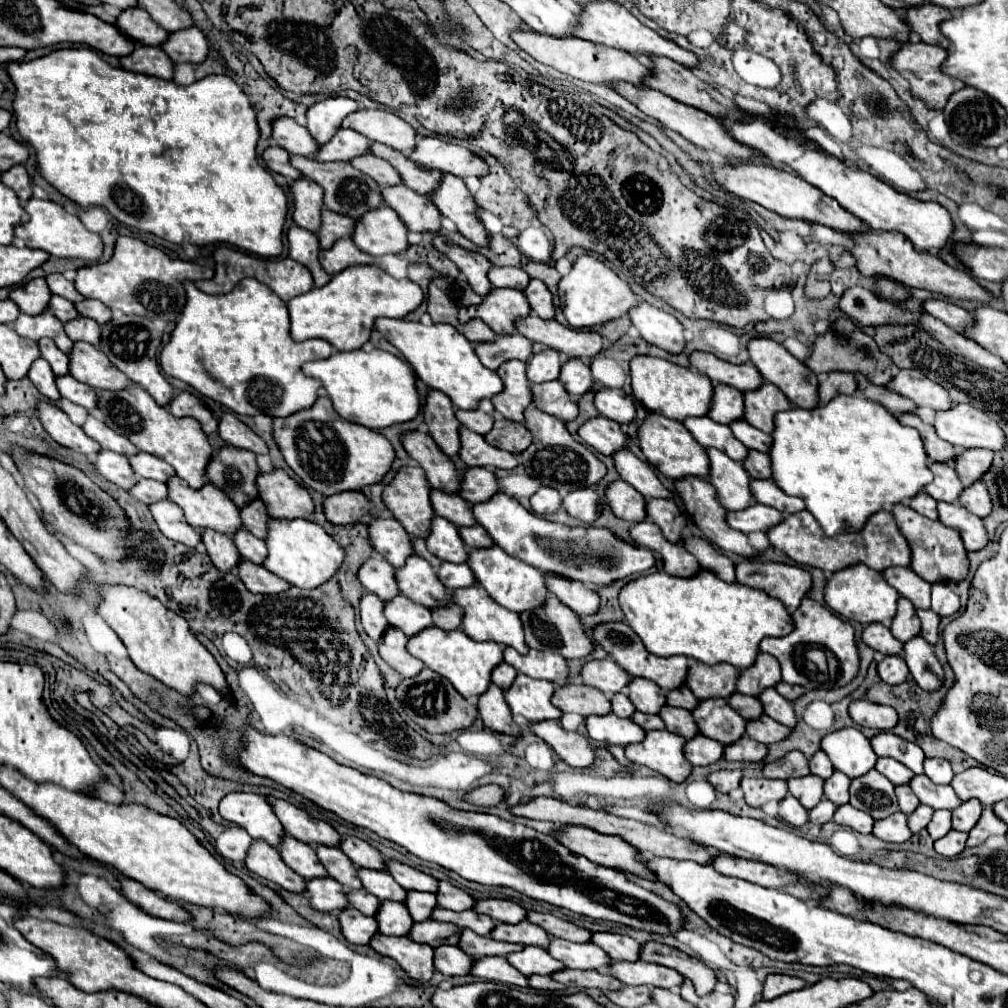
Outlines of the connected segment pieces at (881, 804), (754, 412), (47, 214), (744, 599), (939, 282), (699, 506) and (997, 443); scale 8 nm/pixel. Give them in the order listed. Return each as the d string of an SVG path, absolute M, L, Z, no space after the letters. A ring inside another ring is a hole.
M869 770L867 774L851 780L851 804L867 814L871 814L875 820L885 818L899 810L897 798L893 792L893 784L879 774L877 770Z
M769 382L761 384L757 390L743 392L743 398L745 398L745 420L767 434L773 432L773 414L791 408L785 394L781 394L781 390L777 390L777 386Z
M31 198L25 206L25 212L29 214L29 222L19 224L15 228L15 238L19 242L23 242L25 246L39 248L39 250L45 250L53 256L63 256L63 258L85 258L89 262L99 260L99 256L103 252L103 242L101 242L99 234L89 232L75 214L69 214L57 202Z
M699 570L691 578L677 578L669 576L665 572L653 572L639 576L625 584L619 592L619 604L625 614L625 622L635 630L635 634L643 640L645 648L655 656L689 656L695 660L701 660L705 664L717 664L717 662L729 662L735 668L747 668L753 664L759 642L765 636L787 636L793 630L791 614L785 610L783 602L777 598L771 598L767 592L749 588L739 582L723 582L709 570Z
M869 230L869 234L861 234L861 238L853 238L855 246L851 248L857 268L865 276L887 276L903 286L909 288L923 288L933 294L943 294L953 300L977 300L977 302L997 302L997 298L981 288L969 274L963 270L957 270L949 264L945 264L939 256L933 254L917 254L913 250L913 244L907 238L901 238L901 234L885 234L879 230Z
M689 476L689 478L675 480L673 486L675 486L677 494L681 496L681 500L683 500L683 504L685 504L685 510L695 518L697 526L703 530L703 534L707 536L707 540L709 540L711 544L715 544L715 546L721 548L721 550L735 552L735 554L739 554L739 556L747 556L747 558L755 556L755 550L749 546L747 536L745 536L743 532L737 532L737 530L733 530L733 528L727 526L727 522L725 522L727 510L725 510L723 506L717 506L717 500L713 498L713 488L709 486L707 480L697 478L697 476L693 476L693 478Z
M953 404L949 410L939 410L933 426L937 436L951 442L955 448L1001 450L1005 446L997 422L969 404Z

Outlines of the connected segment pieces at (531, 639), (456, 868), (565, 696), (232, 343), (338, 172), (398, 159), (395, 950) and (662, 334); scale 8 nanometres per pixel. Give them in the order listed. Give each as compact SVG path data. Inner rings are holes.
M547 594L543 606L521 612L519 618L523 622L525 642L527 642L529 648L549 650L549 652L561 654L563 658L583 658L593 650L593 642L589 640L589 636L581 628L581 622L577 618L577 614L569 606L561 604L553 594Z
M245 726L243 736L245 750L239 754L237 762L245 770L271 778L321 808L335 812L343 820L407 848L421 860L449 868L465 880L487 886L507 886L529 898L543 900L595 920L621 922L647 932L673 934L681 928L681 914L677 906L629 882L621 870L599 866L585 856L573 854L553 836L541 834L523 824L507 822L493 814L455 810L433 796L401 792L389 782L337 764L327 754L299 744L285 734L269 736L257 732L253 726Z
M575 684L561 686L555 690L551 702L563 712L575 712L581 716L591 716L591 714L601 716L611 712L609 698L601 690L589 686L575 686Z
M255 278L241 280L229 294L221 296L205 294L193 282L183 282L183 288L187 294L187 302L179 314L169 342L163 346L159 356L165 374L187 382L203 396L209 396L215 402L227 406L229 410L247 416L285 416L303 410L305 406L311 406L315 402L315 398L319 396L321 382L305 376L301 372L301 364L307 360L327 358L333 352L333 348L325 340L291 340L287 304L281 298L277 298L277 294L273 294L265 284L257 282Z
M291 156L291 166L295 166L305 178L317 182L325 190L323 204L337 214L345 214L353 220L359 220L361 214L365 214L367 210L383 204L379 184L373 182L373 178L369 178L369 176L365 178L365 174L361 174L359 170L349 166L349 162L317 162L313 158Z
M371 142L369 146L369 152L387 160L399 174L401 174L401 182L419 192L419 194L431 194L435 190L435 182L441 178L441 172L439 170L429 170L429 168L423 168L419 166L417 162L409 160L407 156L403 156L401 152L385 146L385 144L377 144L377 142Z
M375 934L369 946L393 960L415 980L427 982L433 976L433 948L429 944L417 944L407 936L395 938L385 934Z
M639 302L635 308L627 312L627 316L649 344L655 344L673 354L683 350L683 326L673 314L667 314L651 306L649 302Z

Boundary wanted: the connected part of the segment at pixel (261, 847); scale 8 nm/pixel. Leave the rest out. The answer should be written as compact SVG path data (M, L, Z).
M265 840L251 842L245 856L245 866L257 876L277 882L285 890L299 894L305 892L305 878L301 878L297 872L285 866L285 862L281 862L281 856L277 854L277 848L269 846Z

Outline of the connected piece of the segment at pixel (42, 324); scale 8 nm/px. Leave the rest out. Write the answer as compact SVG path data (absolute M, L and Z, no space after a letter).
M43 310L37 316L29 316L29 314L19 314L19 318L11 324L13 330L29 340L39 340L39 338L51 338L65 354L71 352L73 342L67 338L67 334L63 332L63 324L49 312Z

